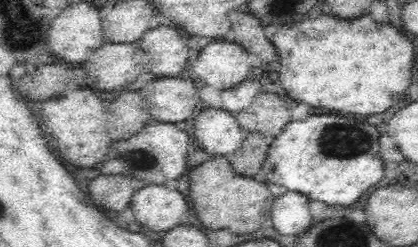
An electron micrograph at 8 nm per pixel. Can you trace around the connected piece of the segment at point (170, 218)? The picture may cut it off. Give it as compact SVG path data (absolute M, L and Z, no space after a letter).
M138 185L129 206L135 219L153 231L167 231L179 225L187 213L185 197L163 185L147 185L143 189Z

